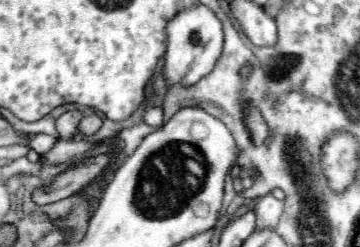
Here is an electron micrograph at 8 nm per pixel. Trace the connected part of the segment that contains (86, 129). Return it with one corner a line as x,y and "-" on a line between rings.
90,114
90,116
84,116
78,124
78,132
84,134
84,136
94,136
102,126
102,118
98,114

